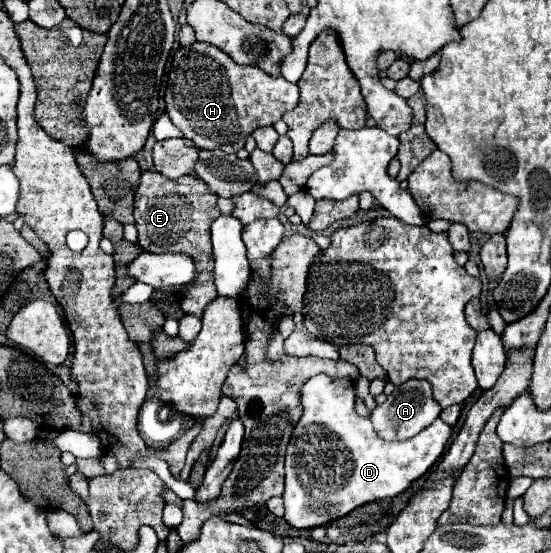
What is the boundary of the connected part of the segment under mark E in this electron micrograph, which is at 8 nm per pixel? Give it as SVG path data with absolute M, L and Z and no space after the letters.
M143 172L139 188L135 192L135 226L139 232L139 246L153 254L179 252L193 258L197 264L197 280L185 284L181 290L181 310L197 318L203 316L203 308L217 296L213 278L213 254L211 254L211 224L221 216L217 208L217 194L209 190L203 182L193 176L183 176L181 180L167 180L157 172Z

